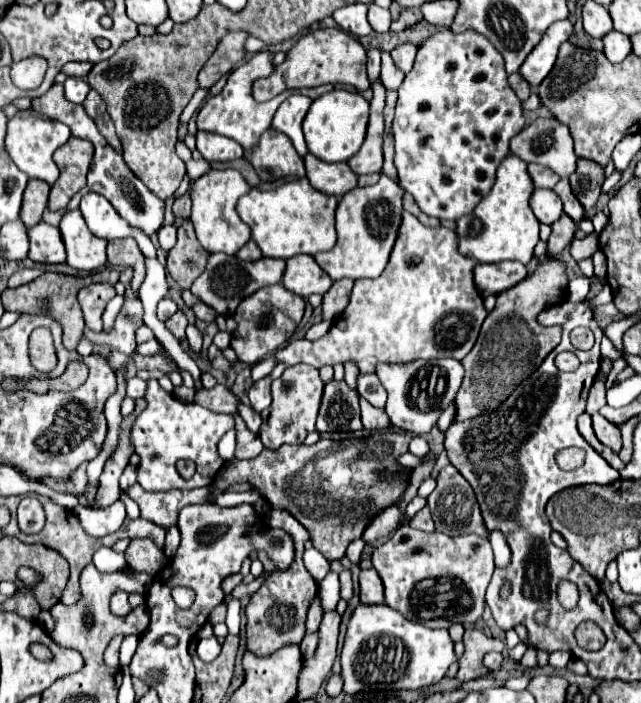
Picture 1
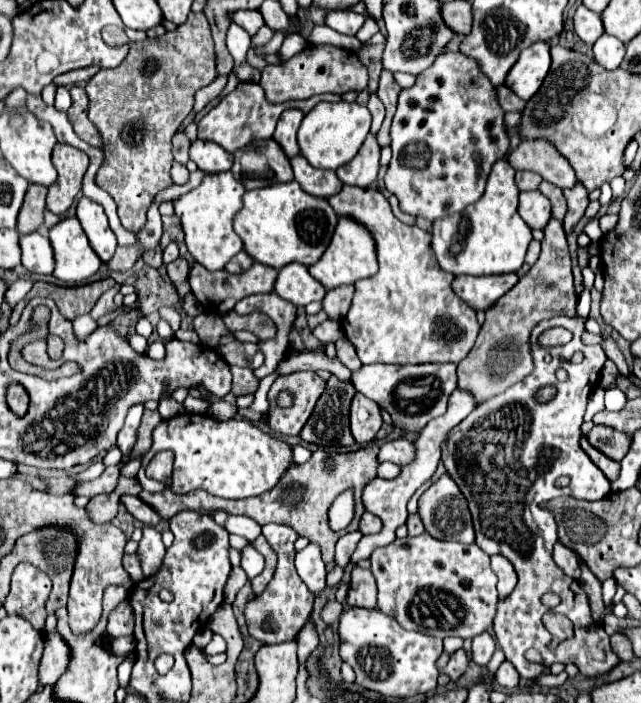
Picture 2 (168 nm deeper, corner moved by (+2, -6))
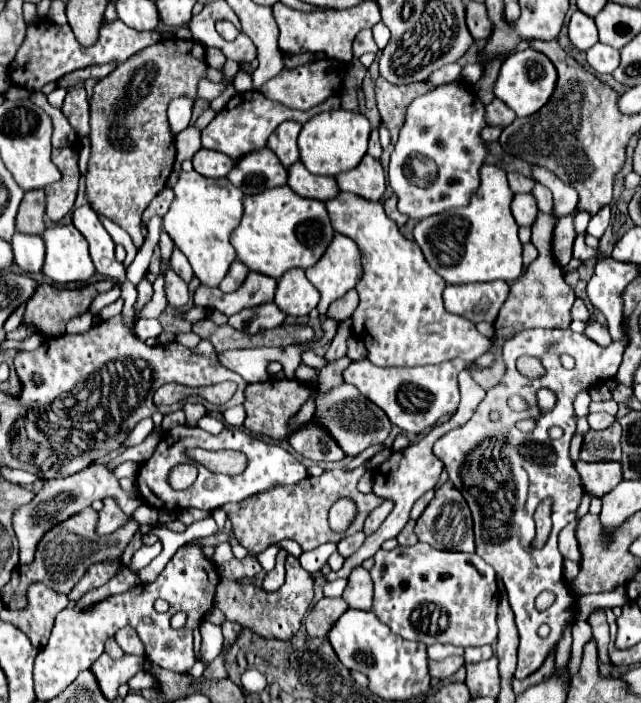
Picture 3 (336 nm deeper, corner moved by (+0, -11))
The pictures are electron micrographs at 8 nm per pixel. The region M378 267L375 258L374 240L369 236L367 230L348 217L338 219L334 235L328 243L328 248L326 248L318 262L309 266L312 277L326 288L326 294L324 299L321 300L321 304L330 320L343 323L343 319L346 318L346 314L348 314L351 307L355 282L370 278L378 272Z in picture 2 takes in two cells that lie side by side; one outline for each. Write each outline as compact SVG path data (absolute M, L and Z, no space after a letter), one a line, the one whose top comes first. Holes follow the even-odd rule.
M348 217L338 219L334 235L328 243L328 248L322 257L309 266L309 271L326 291L330 291L342 285L355 285L355 282L364 278L370 278L378 272L378 262L375 258L374 240L369 236L362 225Z
M351 284L326 291L321 304L330 320L343 323L343 319L346 318L346 314L348 314L351 307L354 292L355 285Z

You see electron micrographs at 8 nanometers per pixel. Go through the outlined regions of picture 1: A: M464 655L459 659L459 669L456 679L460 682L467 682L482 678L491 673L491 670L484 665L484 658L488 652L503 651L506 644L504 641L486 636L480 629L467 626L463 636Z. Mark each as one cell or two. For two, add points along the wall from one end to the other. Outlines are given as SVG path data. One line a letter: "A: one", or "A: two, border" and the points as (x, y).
A: one

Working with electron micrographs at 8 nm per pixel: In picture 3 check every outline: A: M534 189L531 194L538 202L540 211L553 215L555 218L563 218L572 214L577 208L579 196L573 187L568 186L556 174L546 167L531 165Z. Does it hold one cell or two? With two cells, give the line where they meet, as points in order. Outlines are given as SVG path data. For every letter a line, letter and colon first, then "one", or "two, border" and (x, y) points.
A: two, border (535, 182), (541, 182), (551, 193), (553, 214)

